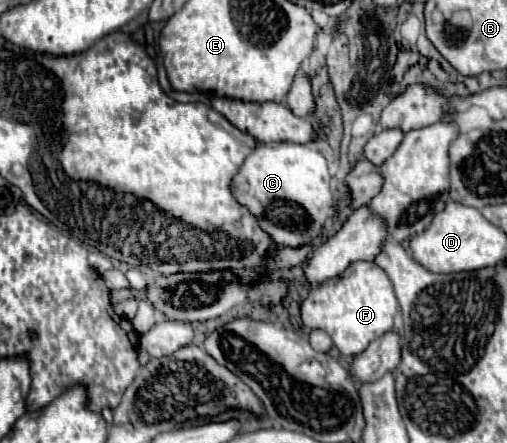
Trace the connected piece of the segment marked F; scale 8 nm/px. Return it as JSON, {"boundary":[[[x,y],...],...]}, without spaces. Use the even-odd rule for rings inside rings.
{"boundary":[[[355,261],[339,277],[313,287],[301,303],[303,325],[309,329],[323,329],[333,339],[333,345],[343,355],[351,357],[363,353],[373,339],[393,329],[395,313],[397,297],[391,279],[379,265],[367,261]]]}

